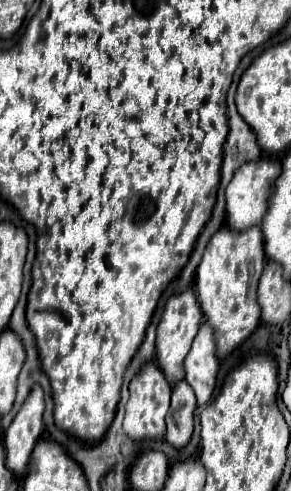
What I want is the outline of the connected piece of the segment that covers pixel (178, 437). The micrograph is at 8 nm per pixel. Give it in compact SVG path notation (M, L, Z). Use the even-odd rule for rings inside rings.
M182 379L172 387L172 405L166 415L166 435L164 439L182 449L188 445L194 431L194 411L196 395L192 387Z

